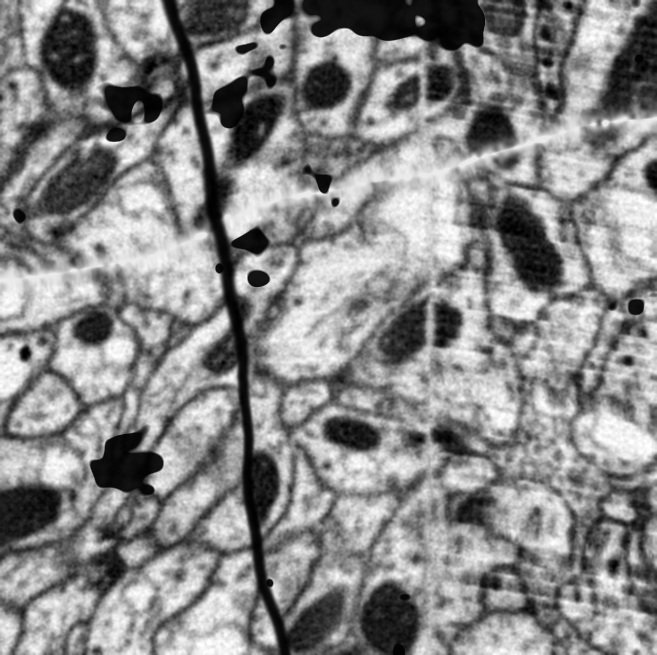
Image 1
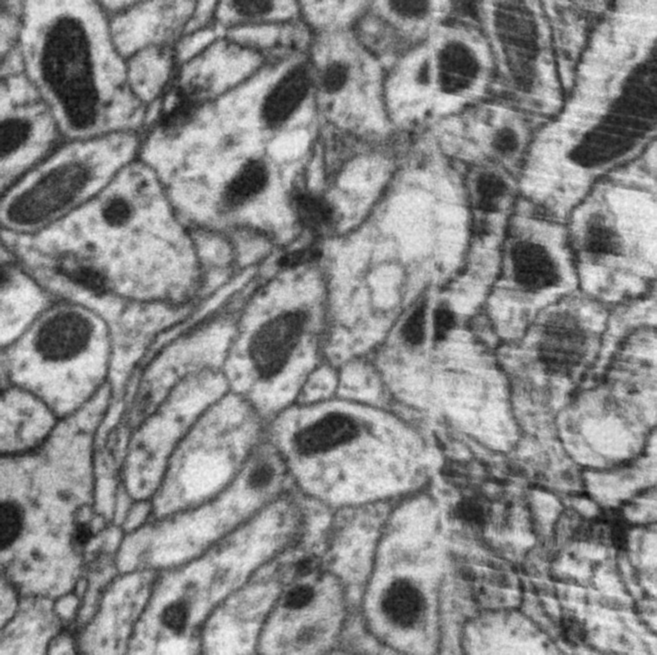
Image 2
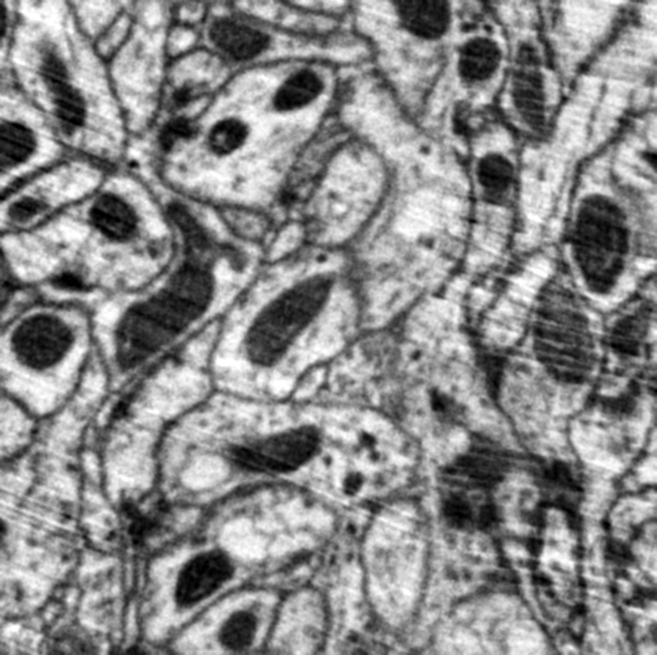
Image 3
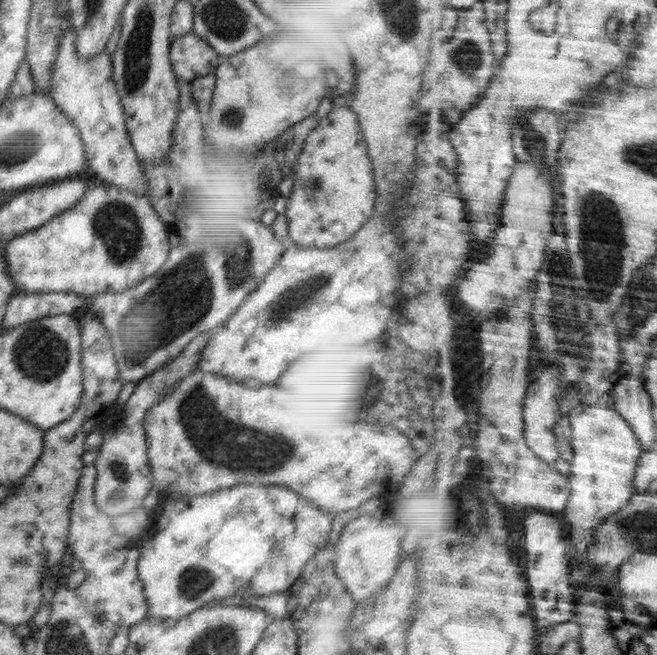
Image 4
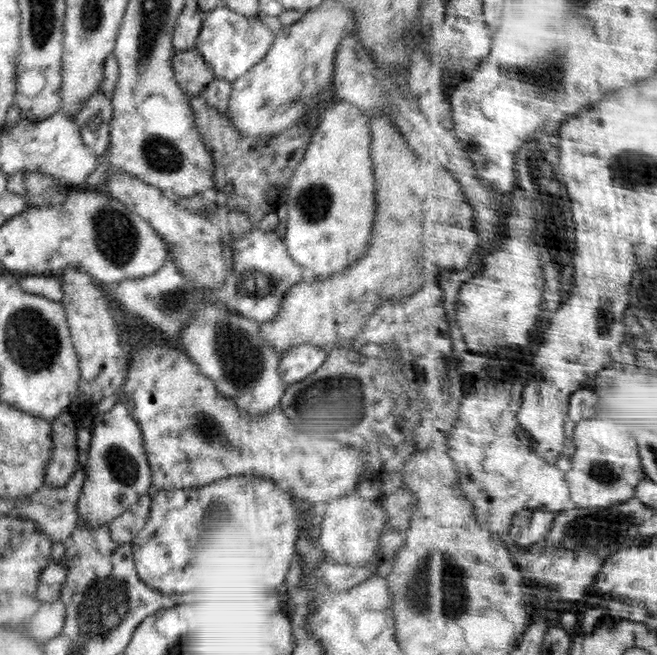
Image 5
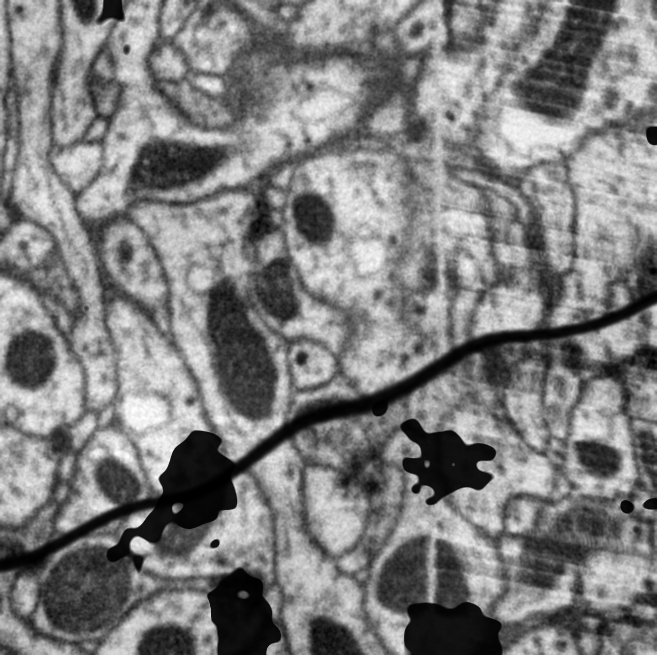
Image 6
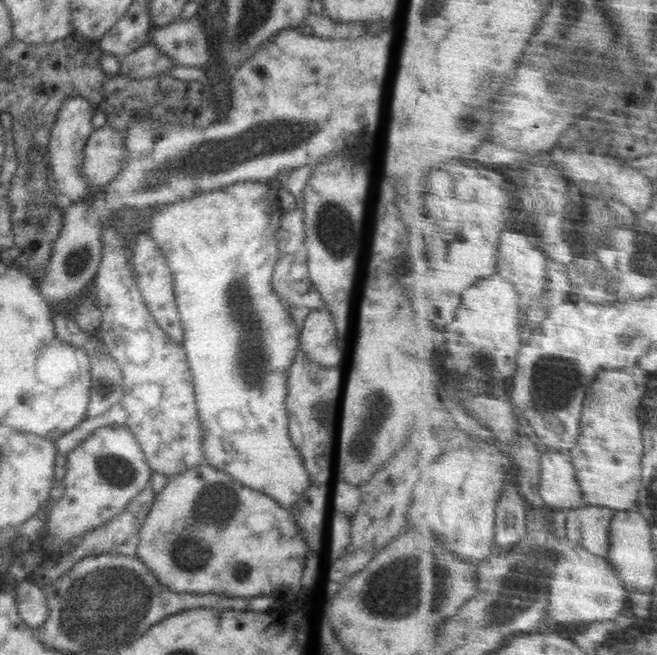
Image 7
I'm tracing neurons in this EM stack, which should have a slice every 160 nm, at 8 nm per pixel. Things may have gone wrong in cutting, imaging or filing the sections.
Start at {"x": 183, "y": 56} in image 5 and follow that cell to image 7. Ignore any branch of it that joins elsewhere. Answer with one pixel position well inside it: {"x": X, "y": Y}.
{"x": 148, "y": 61}

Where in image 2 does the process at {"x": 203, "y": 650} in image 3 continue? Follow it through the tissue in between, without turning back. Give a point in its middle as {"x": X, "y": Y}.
{"x": 230, "y": 634}

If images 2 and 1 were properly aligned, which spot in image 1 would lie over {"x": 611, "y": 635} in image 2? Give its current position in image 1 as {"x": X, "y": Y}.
{"x": 612, "y": 633}

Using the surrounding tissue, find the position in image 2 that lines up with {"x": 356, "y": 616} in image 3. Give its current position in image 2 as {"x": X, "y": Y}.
{"x": 354, "y": 616}

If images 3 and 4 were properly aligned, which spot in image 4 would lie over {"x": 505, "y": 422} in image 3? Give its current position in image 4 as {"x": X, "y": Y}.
{"x": 519, "y": 421}

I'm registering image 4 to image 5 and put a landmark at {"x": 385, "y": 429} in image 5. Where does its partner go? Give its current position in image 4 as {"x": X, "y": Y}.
{"x": 400, "y": 428}

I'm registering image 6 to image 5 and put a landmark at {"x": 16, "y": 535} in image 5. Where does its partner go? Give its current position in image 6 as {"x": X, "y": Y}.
{"x": 13, "y": 548}

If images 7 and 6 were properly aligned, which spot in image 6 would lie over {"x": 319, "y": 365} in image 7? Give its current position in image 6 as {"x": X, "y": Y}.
{"x": 309, "y": 381}

